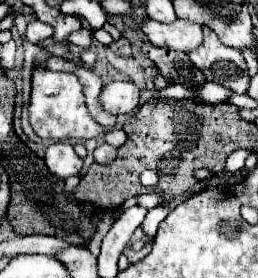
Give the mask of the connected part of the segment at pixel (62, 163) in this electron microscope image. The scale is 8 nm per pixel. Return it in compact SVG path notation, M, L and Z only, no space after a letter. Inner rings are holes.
M53 142L45 150L45 164L47 164L49 172L59 176L61 180L67 180L69 176L75 176L81 170L83 160L77 158L77 154L69 142Z

